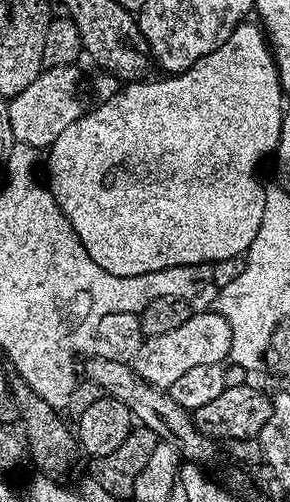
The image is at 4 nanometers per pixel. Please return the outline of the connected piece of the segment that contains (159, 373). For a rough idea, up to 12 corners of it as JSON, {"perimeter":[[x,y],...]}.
{"perimeter":[[218,310],[144,338],[133,366],[170,389],[188,369],[223,363],[233,333]]}

